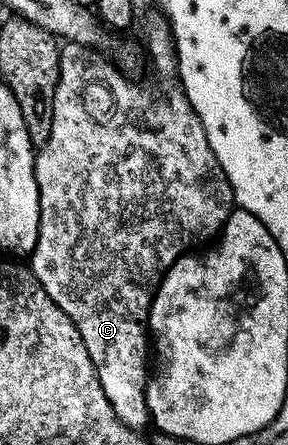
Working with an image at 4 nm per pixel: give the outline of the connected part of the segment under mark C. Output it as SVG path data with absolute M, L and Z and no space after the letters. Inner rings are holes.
M158 18L154 24L154 37L150 40L150 56L154 59L154 68L158 76L166 80L162 84L162 96L153 96L146 88L138 84L129 84L127 77L120 71L117 63L105 60L101 51L89 48L83 44L63 43L58 57L58 85L52 102L52 130L48 138L37 149L34 158L36 170L36 186L40 194L40 226L38 241L32 255L29 257L29 267L33 268L34 276L42 283L44 290L52 298L68 318L80 330L80 338L84 338L84 346L94 363L100 386L112 402L112 410L129 428L145 429L145 424L151 423L150 410L146 401L146 382L148 379L148 321L150 318L150 303L154 293L158 291L158 283L162 281L166 271L178 261L179 256L195 246L205 245L213 241L221 233L230 217L234 195L232 186L220 166L216 162L216 154L212 154L212 146L208 146L208 138L204 134L204 126L200 118L192 110L186 93L180 87L178 75L178 56L174 53L174 36L170 33L170 25L165 19Z

